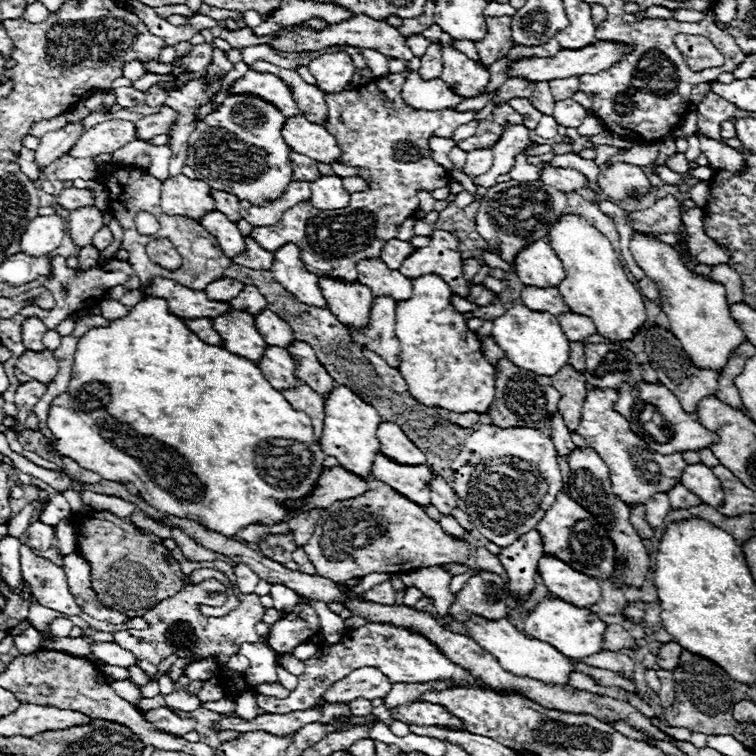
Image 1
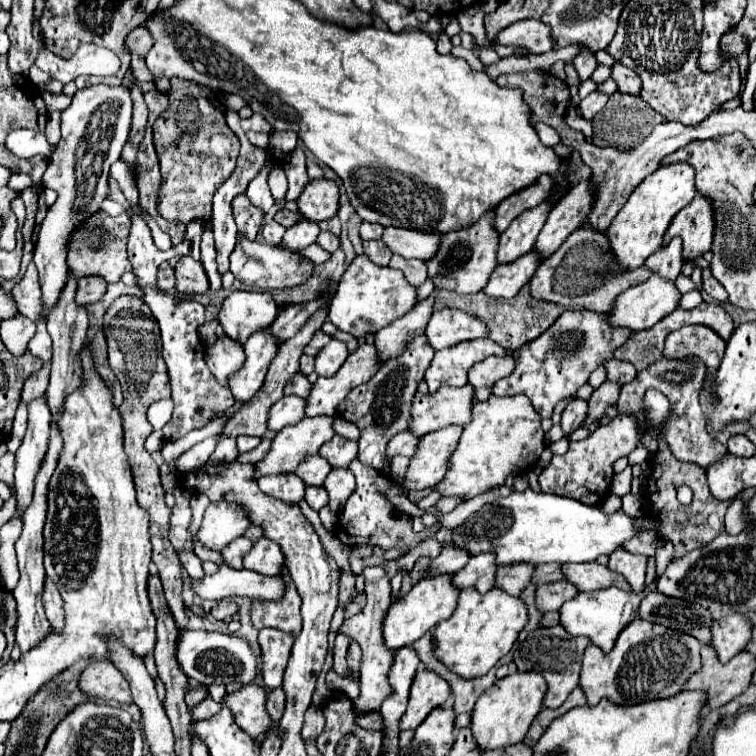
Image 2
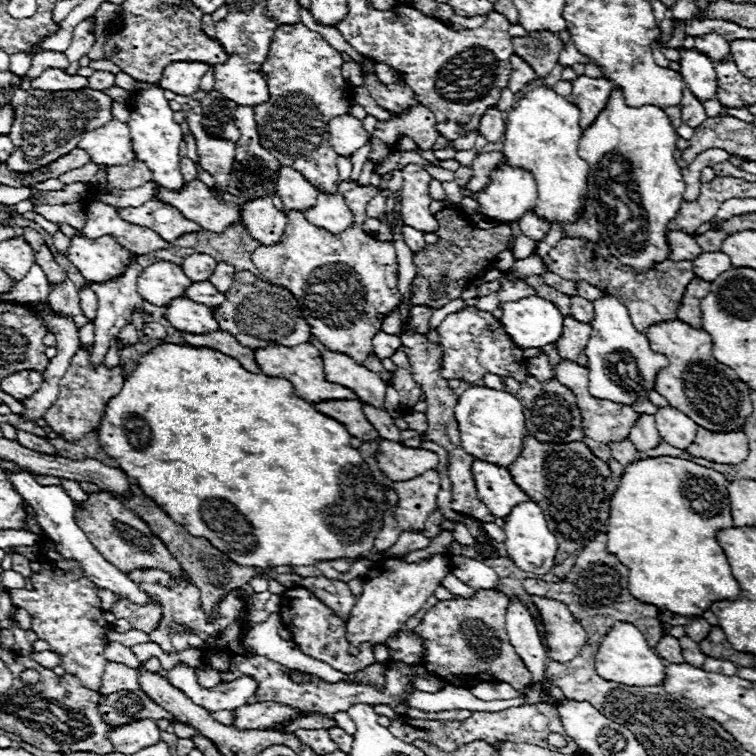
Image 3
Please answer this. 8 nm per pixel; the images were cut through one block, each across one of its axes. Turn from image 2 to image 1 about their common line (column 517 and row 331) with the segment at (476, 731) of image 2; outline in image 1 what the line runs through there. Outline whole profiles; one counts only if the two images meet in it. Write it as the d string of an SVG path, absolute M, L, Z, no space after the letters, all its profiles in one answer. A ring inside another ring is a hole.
M634 234L630 242L630 250L636 264L660 288L662 310L670 318L672 334L682 342L682 348L686 350L686 354L690 354L694 366L720 372L728 364L736 348L742 342L746 342L746 334L742 332L738 322L734 322L734 318L730 316L730 308L726 302L726 288L712 280L694 276L682 264L676 250L668 244L658 242L656 236Z

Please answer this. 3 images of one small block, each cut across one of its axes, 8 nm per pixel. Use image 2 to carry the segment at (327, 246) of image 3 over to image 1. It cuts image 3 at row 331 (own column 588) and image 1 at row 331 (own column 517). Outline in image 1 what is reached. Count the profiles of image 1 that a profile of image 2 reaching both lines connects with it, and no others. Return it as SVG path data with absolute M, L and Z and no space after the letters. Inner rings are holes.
M374 298L370 326L366 330L350 328L350 332L354 334L354 340L360 346L368 346L368 350L374 350L390 366L400 368L402 350L394 334L394 324L396 324L396 302L390 298Z

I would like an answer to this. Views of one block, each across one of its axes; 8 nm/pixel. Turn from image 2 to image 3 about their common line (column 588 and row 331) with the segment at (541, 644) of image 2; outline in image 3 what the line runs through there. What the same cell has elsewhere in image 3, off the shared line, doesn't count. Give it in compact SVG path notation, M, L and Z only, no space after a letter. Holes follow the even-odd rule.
M564 236L544 258L544 264L550 272L566 278L566 280L586 280L600 288L606 294L614 294L626 308L634 322L634 326L644 332L650 324L664 322L676 318L676 306L688 286L688 282L694 278L692 262L686 260L664 260L656 266L652 266L646 272L636 274L630 266L620 264L604 244L598 242L586 242L582 238L570 238Z

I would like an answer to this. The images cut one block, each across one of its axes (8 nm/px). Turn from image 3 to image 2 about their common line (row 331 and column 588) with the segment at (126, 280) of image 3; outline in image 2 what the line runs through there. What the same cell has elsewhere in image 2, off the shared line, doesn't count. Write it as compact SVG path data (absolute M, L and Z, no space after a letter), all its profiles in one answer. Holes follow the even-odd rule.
M598 92L588 94L588 96L580 102L580 112L582 112L582 116L584 116L586 120L592 120L592 118L604 108L606 100L608 100L608 96L604 96L604 94L598 94Z

